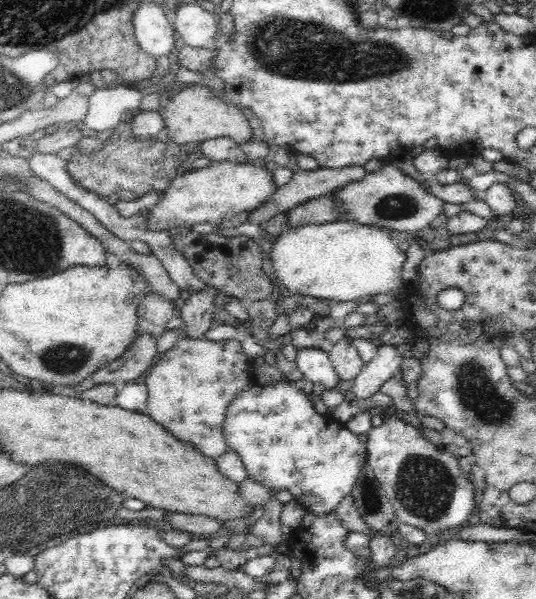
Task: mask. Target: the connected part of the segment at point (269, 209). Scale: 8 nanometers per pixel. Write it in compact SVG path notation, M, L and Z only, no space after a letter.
M350 165L347 167L333 169L319 167L313 171L303 171L299 169L293 174L289 183L286 183L283 187L278 187L277 191L275 191L275 193L273 193L273 195L271 195L271 197L263 203L263 205L259 205L257 209L253 209L251 213L249 213L247 221L253 224L267 222L276 213L289 212L290 209L293 209L296 205L302 204L304 201L336 193L339 189L343 189L345 185L353 183L353 181L363 179L367 173L368 171L360 165Z

